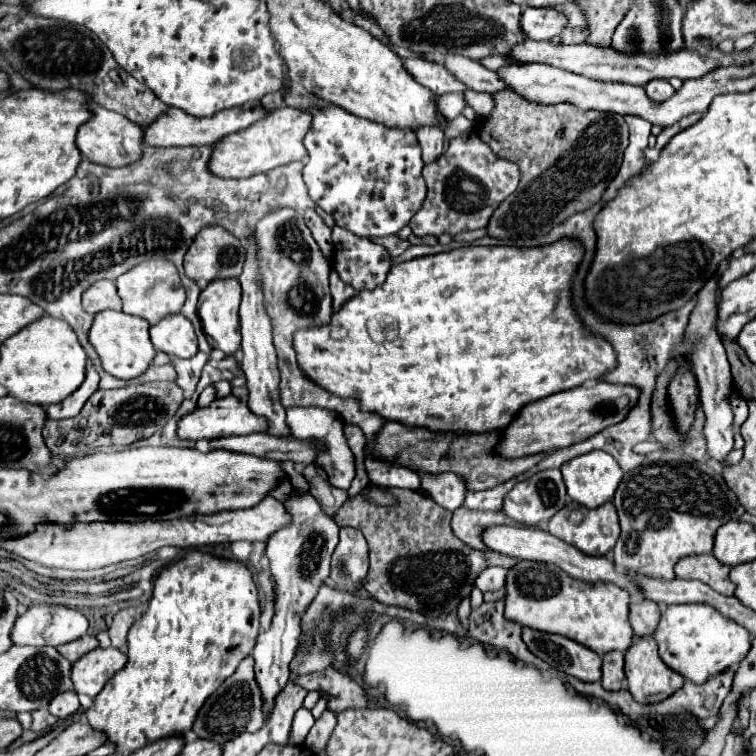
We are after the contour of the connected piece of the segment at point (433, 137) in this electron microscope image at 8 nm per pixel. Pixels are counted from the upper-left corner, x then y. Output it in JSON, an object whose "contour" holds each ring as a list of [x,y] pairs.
{"contour":[[[419,128],[417,140],[423,148],[423,162],[435,160],[443,152],[443,128]]]}

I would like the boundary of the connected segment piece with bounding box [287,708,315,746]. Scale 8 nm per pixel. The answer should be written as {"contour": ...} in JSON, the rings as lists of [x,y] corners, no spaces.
{"contour":[[[299,708],[297,714],[295,714],[295,718],[293,718],[293,726],[291,726],[291,734],[289,734],[289,742],[287,744],[289,746],[301,746],[303,740],[305,740],[305,736],[309,734],[313,722],[315,720],[313,720],[311,712],[305,710],[305,708]]]}

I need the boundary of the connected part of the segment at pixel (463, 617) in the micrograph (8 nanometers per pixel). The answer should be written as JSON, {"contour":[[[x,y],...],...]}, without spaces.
{"contour":[[[470,597],[464,598],[457,609],[457,615],[461,625],[467,628],[469,625],[468,617],[471,613]]]}

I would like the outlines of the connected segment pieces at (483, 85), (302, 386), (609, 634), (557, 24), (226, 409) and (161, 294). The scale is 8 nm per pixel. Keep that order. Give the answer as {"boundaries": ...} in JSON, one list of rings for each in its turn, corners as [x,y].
{"boundaries":[[[[447,54],[445,60],[441,62],[447,70],[451,70],[451,74],[463,82],[467,88],[477,90],[477,92],[497,92],[501,88],[505,88],[505,84],[497,78],[495,72],[483,68],[479,62],[475,60],[467,60],[465,56],[451,56]]],[[[277,208],[263,216],[255,228],[255,240],[259,244],[259,264],[263,276],[263,292],[265,292],[265,308],[273,322],[273,344],[279,358],[281,372],[281,402],[285,408],[291,406],[319,406],[337,412],[343,422],[355,424],[363,430],[365,438],[373,440],[375,432],[383,426],[383,420],[375,414],[367,414],[359,410],[355,400],[345,400],[339,396],[331,396],[327,390],[319,388],[311,380],[303,376],[297,366],[295,350],[293,350],[293,332],[303,326],[321,326],[327,324],[333,308],[329,294],[329,260],[323,256],[321,248],[311,236],[303,216],[291,208]]],[[[521,560],[507,574],[505,616],[521,626],[539,632],[561,634],[585,644],[599,656],[611,650],[625,652],[633,644],[633,628],[629,624],[629,596],[615,584],[583,584],[567,576],[555,564]]],[[[525,8],[521,16],[523,34],[531,40],[551,40],[559,36],[565,22],[565,16],[553,8]]],[[[225,396],[213,400],[207,408],[197,408],[189,414],[185,414],[179,424],[177,424],[177,436],[183,440],[213,440],[213,438],[223,438],[223,436],[243,436],[243,434],[253,434],[253,432],[265,432],[267,422],[265,418],[253,414],[247,404],[239,402],[235,396]]],[[[163,258],[147,260],[143,264],[131,268],[123,276],[119,276],[117,292],[123,300],[123,312],[145,318],[149,324],[157,324],[163,316],[179,312],[185,302],[185,286],[179,280],[179,272],[175,268],[175,264],[171,264],[171,260],[163,260]]]]}

